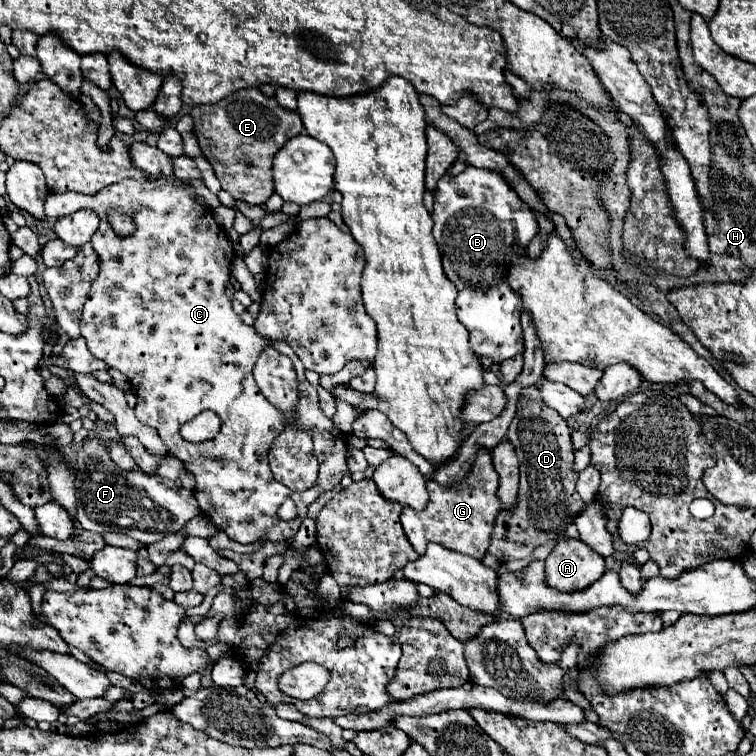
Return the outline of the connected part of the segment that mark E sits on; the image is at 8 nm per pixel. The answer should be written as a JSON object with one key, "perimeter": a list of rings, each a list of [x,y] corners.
{"perimeter":[[[240,89],[216,105],[192,109],[194,135],[224,191],[236,201],[264,205],[272,189],[272,157],[290,139],[304,131],[298,113],[282,109],[276,99],[268,99],[260,89]]]}

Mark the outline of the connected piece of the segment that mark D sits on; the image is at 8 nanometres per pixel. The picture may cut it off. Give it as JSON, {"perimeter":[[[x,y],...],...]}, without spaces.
{"perimeter":[[[530,385],[520,391],[516,415],[508,427],[508,441],[514,445],[520,461],[520,493],[514,513],[506,513],[506,509],[502,509],[496,517],[496,529],[488,549],[502,563],[510,559],[524,559],[538,545],[560,539],[566,527],[576,519],[578,509],[584,505],[576,493],[578,475],[572,471],[574,451],[570,429],[554,409],[544,405],[538,387]]]}

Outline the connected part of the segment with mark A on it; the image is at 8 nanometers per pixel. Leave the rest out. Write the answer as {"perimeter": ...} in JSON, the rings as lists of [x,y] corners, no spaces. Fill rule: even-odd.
{"perimeter":[[[562,539],[546,557],[548,587],[574,593],[590,587],[604,575],[604,559],[580,539]]]}

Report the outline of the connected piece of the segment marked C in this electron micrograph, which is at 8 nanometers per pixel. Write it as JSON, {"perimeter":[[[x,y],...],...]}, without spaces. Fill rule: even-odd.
{"perimeter":[[[124,179],[116,185],[110,185],[108,189],[102,189],[96,197],[84,197],[80,193],[60,193],[60,195],[50,193],[46,199],[48,217],[58,219],[62,215],[70,215],[80,209],[92,209],[100,217],[100,227],[92,235],[92,245],[100,257],[100,273],[92,283],[92,289],[88,293],[82,311],[82,323],[80,323],[82,337],[86,339],[90,353],[96,359],[106,361],[112,369],[122,371],[130,379],[134,391],[138,391],[136,417],[146,425],[154,427],[162,443],[168,447],[168,453],[178,457],[186,469],[194,475],[196,481],[194,497],[200,505],[200,511],[220,531],[224,531],[232,541],[238,543],[258,543],[258,541],[282,543],[292,539],[298,533],[302,519],[308,515],[310,503],[316,497],[320,497],[324,491],[330,491],[340,483],[342,473],[348,469],[346,465],[348,445],[342,439],[344,435],[334,427],[332,419],[328,419],[322,413],[318,405],[316,387],[312,387],[306,381],[302,361],[292,353],[288,345],[284,345],[284,341],[276,343],[278,351],[288,355],[294,361],[298,383],[302,385],[298,387],[298,405],[292,413],[292,419],[286,419],[282,411],[278,411],[272,403],[268,403],[266,397],[260,393],[258,385],[254,383],[252,367],[256,363],[256,355],[260,355],[260,351],[268,345],[268,339],[258,335],[254,327],[244,325],[240,315],[232,311],[232,303],[226,295],[226,285],[230,281],[234,247],[226,231],[220,229],[212,213],[194,199],[192,187],[154,185],[150,181],[140,183],[134,179]],[[108,209],[130,215],[138,225],[136,235],[124,239],[118,237],[106,219]],[[206,409],[216,411],[218,417],[222,419],[220,433],[212,441],[204,441],[204,443],[184,441],[178,433],[180,425],[184,421],[194,419],[198,413]],[[286,423],[292,423],[294,427],[314,437],[320,475],[318,475],[318,483],[304,493],[290,491],[284,485],[276,483],[268,465],[268,451],[272,447],[272,441],[284,431]],[[286,497],[290,497],[298,509],[292,521],[284,521],[276,515],[278,507],[284,503]]]}

